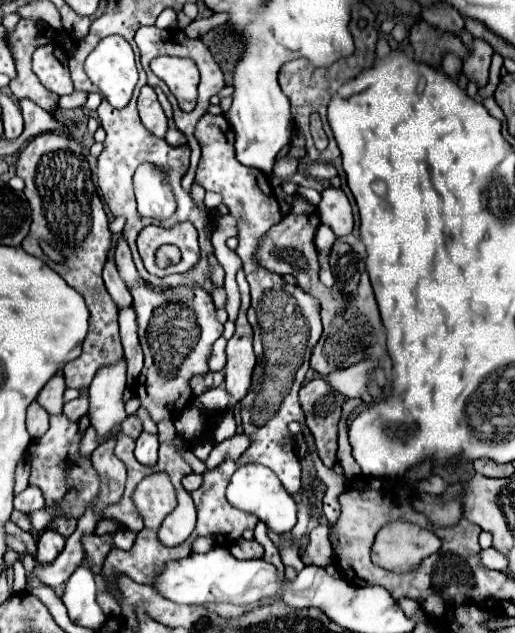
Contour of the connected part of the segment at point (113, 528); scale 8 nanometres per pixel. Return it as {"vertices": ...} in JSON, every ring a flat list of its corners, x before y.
{"vertices":[[102,519,97,524,94,533,97,535,104,535,107,533,113,534,118,530,118,528,119,528,119,525,116,521,112,519]]}

